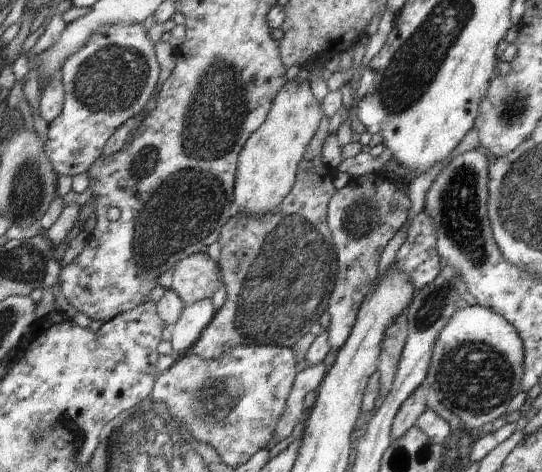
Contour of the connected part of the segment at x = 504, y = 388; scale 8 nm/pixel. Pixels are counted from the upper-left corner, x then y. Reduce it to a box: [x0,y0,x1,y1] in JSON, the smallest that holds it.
[424,304,524,431]

